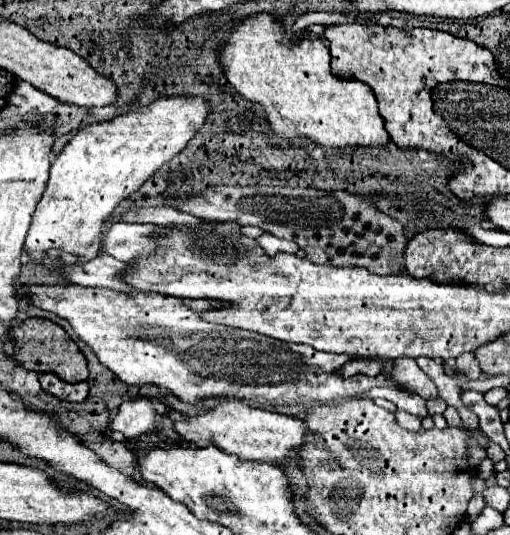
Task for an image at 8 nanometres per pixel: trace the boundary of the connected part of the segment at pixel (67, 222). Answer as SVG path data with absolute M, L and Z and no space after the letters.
M162 96L150 106L116 116L108 122L98 122L82 128L58 154L56 162L50 166L50 180L46 190L34 210L32 224L26 236L26 250L34 262L52 262L48 250L60 248L66 252L78 254L82 260L90 260L98 254L102 226L108 216L114 212L120 200L132 196L164 162L172 160L202 128L206 116L210 114L210 104L204 98L196 96Z

